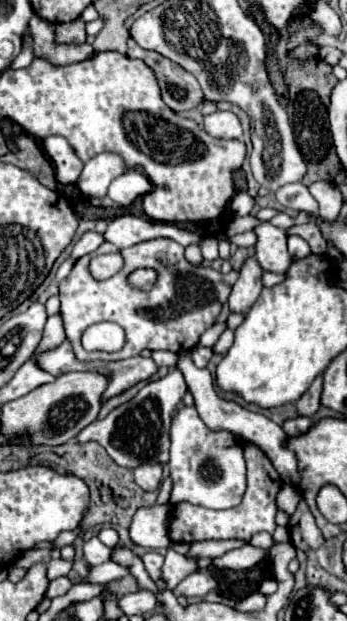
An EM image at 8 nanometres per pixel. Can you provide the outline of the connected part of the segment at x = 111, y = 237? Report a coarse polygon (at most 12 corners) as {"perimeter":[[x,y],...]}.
{"perimeter":[[131,214],[115,218],[103,238],[119,250],[171,238],[201,246],[199,234]]}

